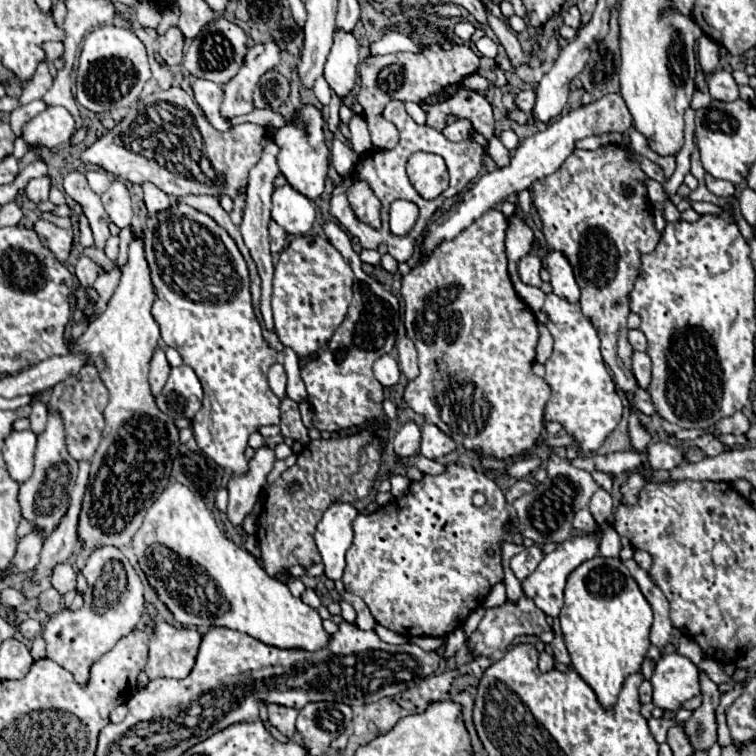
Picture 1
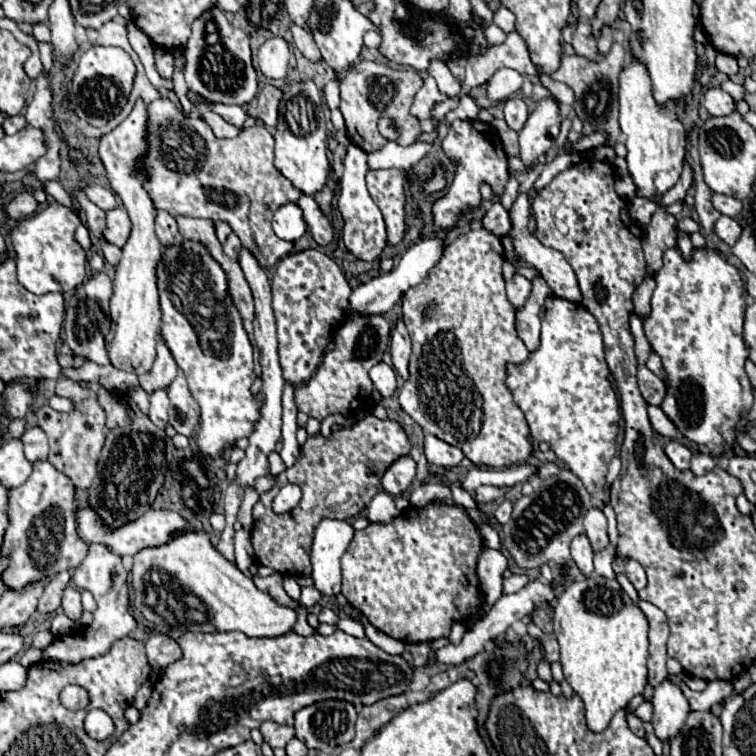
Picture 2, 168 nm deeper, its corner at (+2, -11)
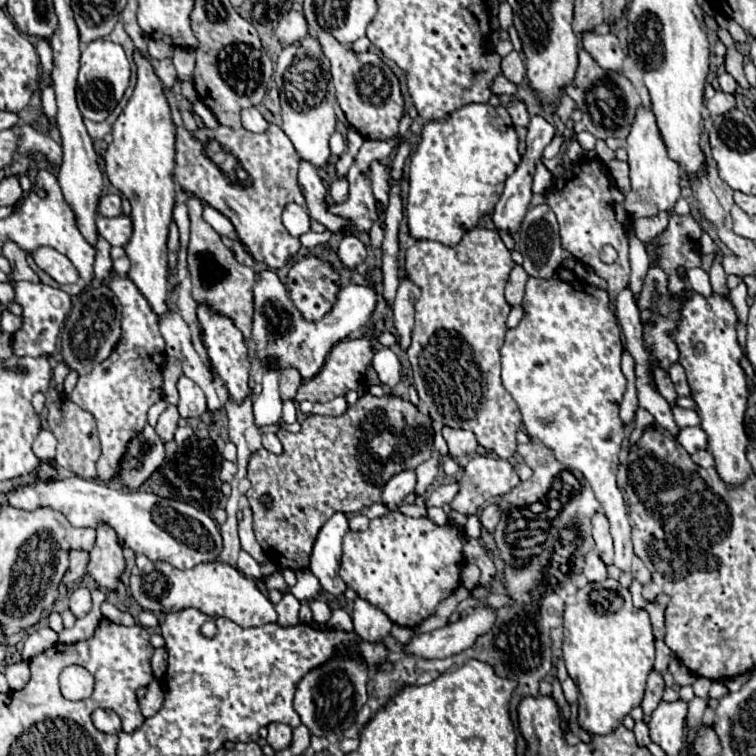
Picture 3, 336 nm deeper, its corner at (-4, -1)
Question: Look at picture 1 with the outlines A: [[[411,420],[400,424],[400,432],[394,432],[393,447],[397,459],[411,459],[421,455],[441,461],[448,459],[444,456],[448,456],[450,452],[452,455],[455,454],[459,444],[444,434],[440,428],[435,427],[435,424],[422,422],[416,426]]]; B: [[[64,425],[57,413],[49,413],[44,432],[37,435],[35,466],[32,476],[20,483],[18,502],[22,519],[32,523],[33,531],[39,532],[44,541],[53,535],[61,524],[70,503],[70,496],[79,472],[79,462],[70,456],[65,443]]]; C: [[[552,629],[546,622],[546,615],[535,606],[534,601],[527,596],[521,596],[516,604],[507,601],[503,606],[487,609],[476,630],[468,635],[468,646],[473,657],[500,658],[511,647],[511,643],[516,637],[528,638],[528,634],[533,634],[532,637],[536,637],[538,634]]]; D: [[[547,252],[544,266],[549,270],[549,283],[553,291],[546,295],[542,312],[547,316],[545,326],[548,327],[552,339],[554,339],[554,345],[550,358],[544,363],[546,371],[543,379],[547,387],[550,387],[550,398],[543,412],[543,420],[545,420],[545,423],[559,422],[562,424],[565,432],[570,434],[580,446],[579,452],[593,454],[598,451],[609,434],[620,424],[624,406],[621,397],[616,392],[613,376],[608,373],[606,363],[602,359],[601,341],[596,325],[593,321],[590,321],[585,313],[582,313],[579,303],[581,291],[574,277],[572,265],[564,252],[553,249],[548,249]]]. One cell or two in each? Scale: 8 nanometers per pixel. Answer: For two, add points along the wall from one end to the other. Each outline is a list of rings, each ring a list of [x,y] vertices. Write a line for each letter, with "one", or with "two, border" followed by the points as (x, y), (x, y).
A: two, border (420, 424), (420, 439), (419, 454)
B: one
C: one
D: two, border (552, 291), (565, 299), (578, 302)

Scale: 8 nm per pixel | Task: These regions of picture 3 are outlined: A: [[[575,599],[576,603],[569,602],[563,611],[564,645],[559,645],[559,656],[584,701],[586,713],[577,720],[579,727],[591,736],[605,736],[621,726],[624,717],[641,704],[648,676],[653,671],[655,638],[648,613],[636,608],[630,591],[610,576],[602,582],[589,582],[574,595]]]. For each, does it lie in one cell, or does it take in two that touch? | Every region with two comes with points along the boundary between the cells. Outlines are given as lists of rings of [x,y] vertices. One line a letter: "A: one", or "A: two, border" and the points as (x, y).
A: one

